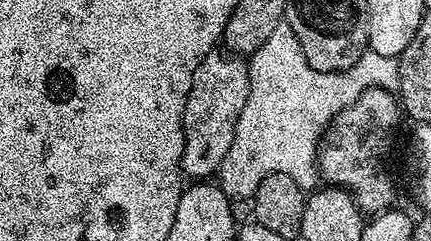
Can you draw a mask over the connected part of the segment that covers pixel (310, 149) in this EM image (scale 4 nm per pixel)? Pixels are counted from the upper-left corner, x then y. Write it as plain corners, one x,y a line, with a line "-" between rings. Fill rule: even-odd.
286,22
276,26
263,45
251,53
249,67
249,98
237,118
233,146
229,146
229,154
225,154
225,162
221,162
217,173
219,187
232,198
254,197
259,183
274,172
289,174
305,190
314,189
321,180
317,163
319,145
336,114
365,90
395,90
399,86
398,59
370,50
344,72
313,70
305,62
293,26

